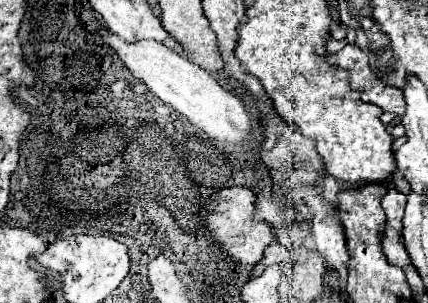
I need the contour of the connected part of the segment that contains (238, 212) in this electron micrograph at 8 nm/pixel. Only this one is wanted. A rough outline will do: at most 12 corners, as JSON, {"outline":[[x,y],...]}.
{"outline":[[222,188],[206,202],[206,232],[234,264],[256,264],[274,240],[252,220],[254,192]]}

